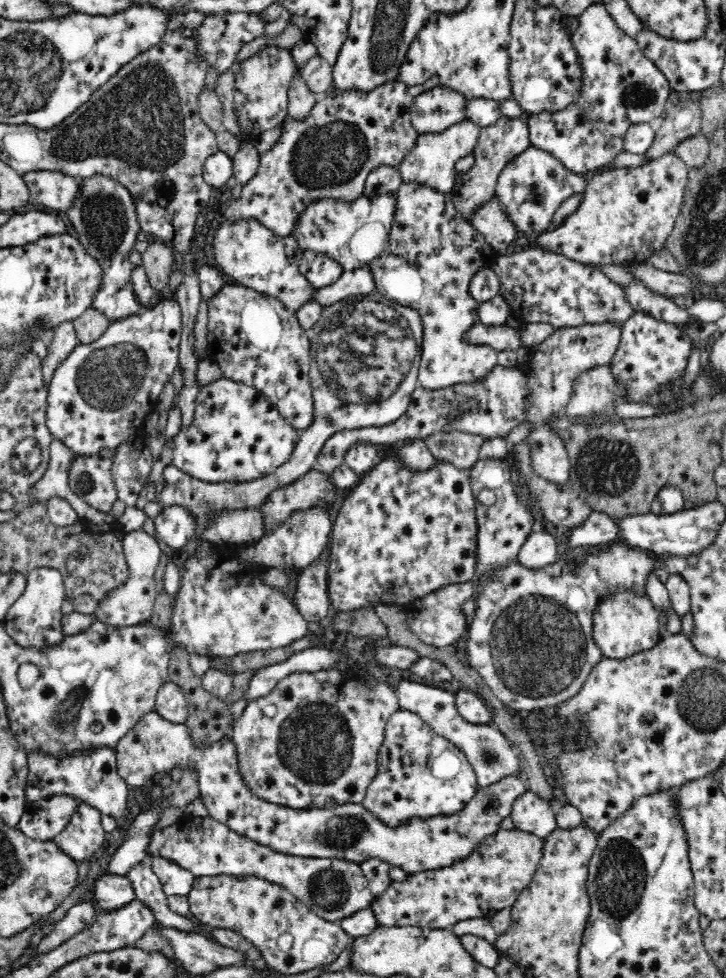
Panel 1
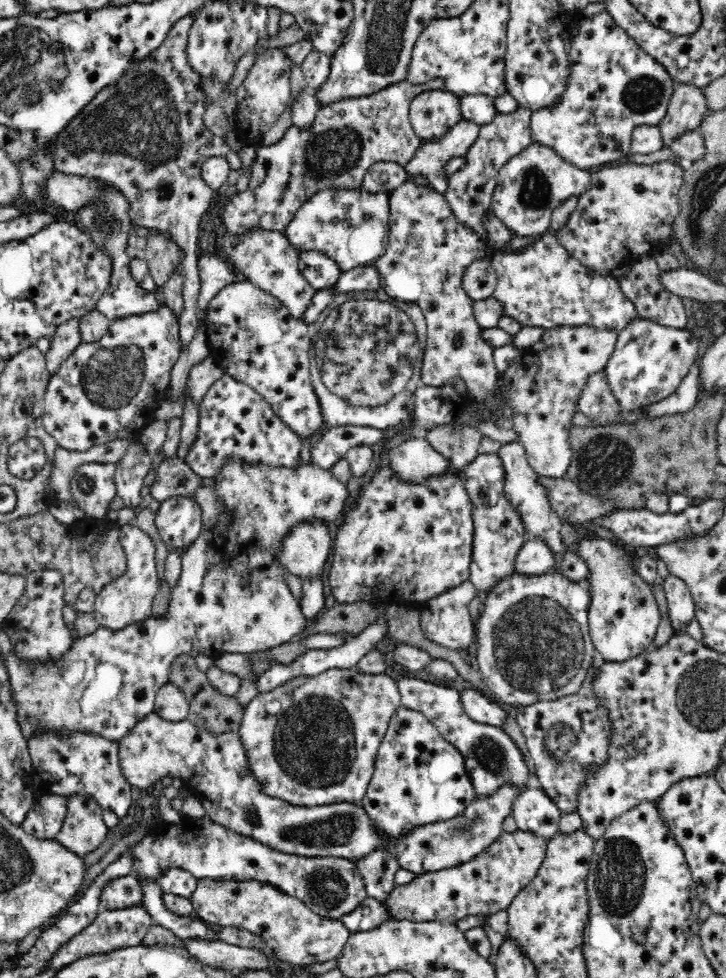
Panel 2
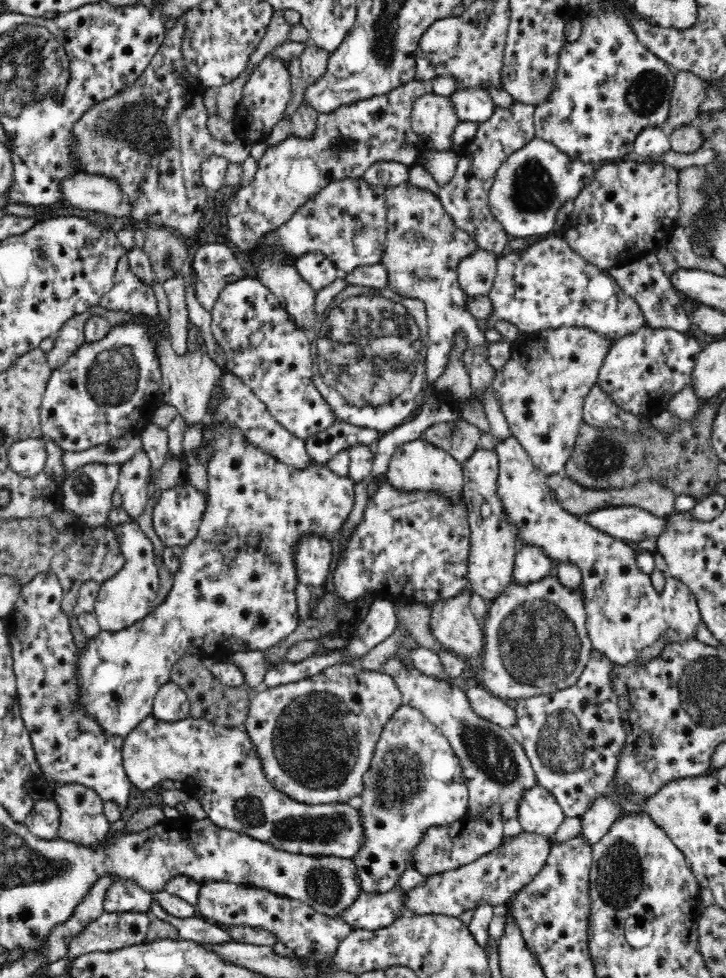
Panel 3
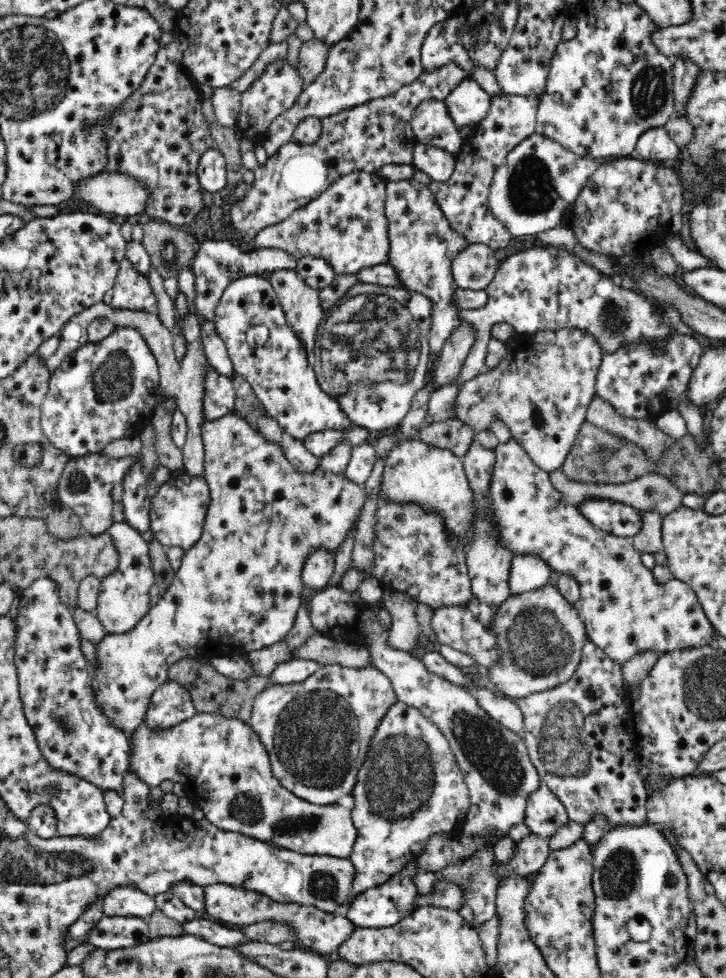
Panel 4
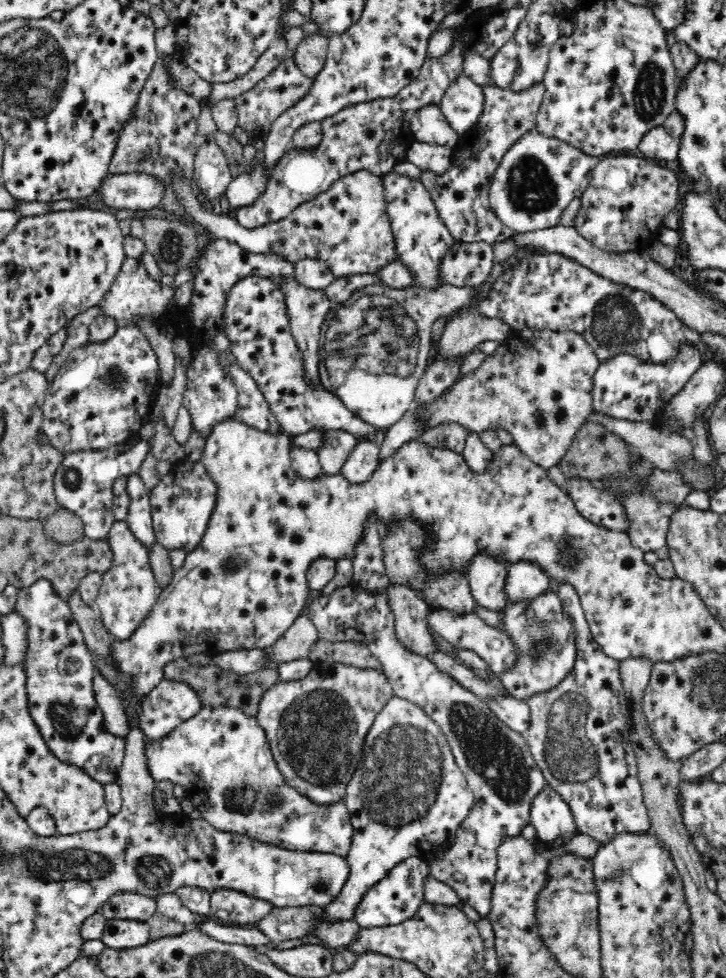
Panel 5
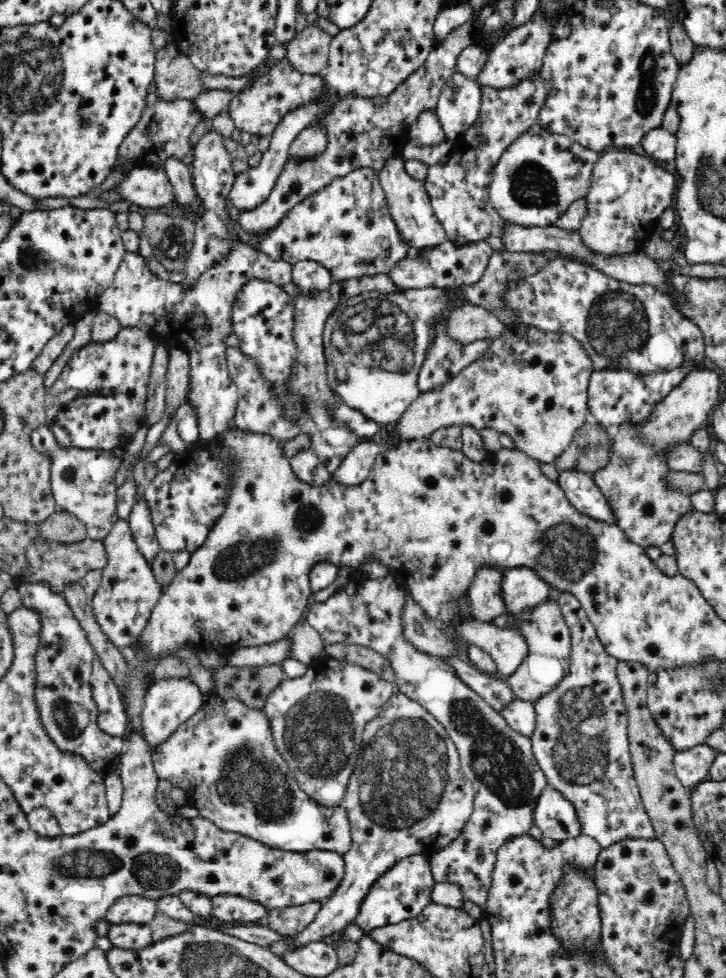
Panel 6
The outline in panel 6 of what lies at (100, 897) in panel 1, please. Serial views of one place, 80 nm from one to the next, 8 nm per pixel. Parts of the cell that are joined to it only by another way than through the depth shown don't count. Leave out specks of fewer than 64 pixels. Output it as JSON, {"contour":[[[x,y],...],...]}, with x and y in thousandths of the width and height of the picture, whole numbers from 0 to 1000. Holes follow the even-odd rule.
{"contour":[[[187,915],[171,916],[152,928],[146,942],[160,945],[204,946],[218,933],[213,920]]]}

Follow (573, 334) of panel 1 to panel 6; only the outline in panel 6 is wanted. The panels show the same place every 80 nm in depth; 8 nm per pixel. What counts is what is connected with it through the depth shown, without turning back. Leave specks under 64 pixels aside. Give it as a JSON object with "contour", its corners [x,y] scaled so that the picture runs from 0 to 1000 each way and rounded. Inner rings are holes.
{"contour":[[[711,330],[709,332],[697,332],[691,342],[689,344],[680,344],[672,346],[667,351],[661,352],[665,355],[665,362],[650,372],[645,372],[642,376],[636,376],[635,380],[628,381],[621,384],[612,393],[598,396],[596,398],[587,398],[577,402],[577,404],[567,410],[567,413],[554,422],[554,425],[548,426],[548,429],[540,434],[534,439],[540,444],[548,446],[554,450],[574,450],[574,449],[591,449],[599,441],[606,438],[616,438],[621,435],[629,436],[650,436],[658,440],[664,438],[680,438],[685,442],[690,444],[697,444],[702,446],[708,453],[711,453],[711,458],[726,464],[729,467],[738,469],[741,472],[747,473],[760,473],[762,470],[774,464],[775,460],[789,451],[791,444],[795,442],[796,438],[806,434],[811,428],[809,423],[809,395],[813,383],[818,379],[815,377],[815,372],[813,366],[803,359],[803,354],[788,344],[770,340],[748,339],[741,335],[733,334],[722,330]]]}

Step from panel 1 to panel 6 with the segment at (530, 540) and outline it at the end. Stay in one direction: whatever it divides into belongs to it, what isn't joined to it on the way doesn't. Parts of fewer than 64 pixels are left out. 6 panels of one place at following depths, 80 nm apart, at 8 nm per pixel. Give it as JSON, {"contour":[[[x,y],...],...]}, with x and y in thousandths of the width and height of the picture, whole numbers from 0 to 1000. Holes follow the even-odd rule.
{"contour":[[[708,581],[690,590],[690,608],[702,632],[722,630],[758,612],[758,599],[736,584]]]}

